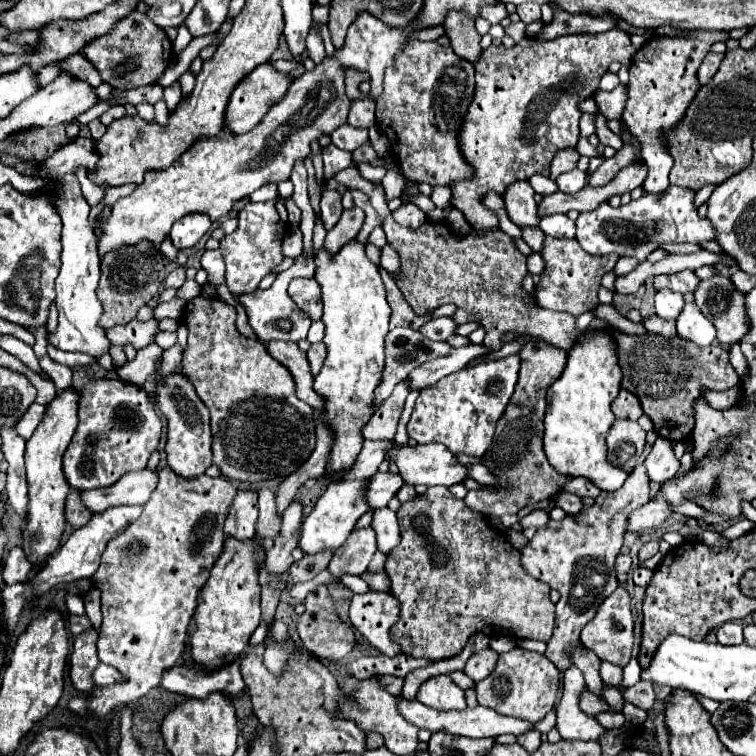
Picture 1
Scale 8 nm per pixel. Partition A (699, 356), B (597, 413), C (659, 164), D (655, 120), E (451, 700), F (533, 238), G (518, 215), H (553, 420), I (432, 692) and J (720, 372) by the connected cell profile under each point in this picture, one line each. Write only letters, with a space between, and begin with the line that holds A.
A J
B H
C D
E I
F
G

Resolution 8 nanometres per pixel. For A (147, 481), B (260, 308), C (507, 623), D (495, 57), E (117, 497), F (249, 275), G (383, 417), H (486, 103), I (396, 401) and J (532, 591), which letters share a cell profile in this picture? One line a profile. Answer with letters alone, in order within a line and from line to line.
A E
B
C J
D H
F
G I

